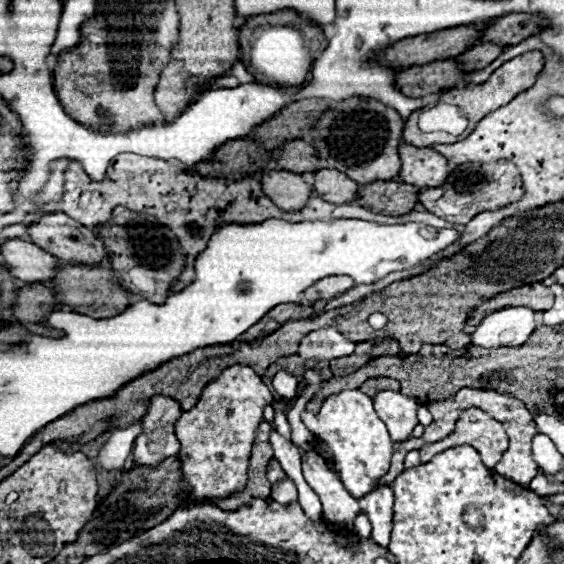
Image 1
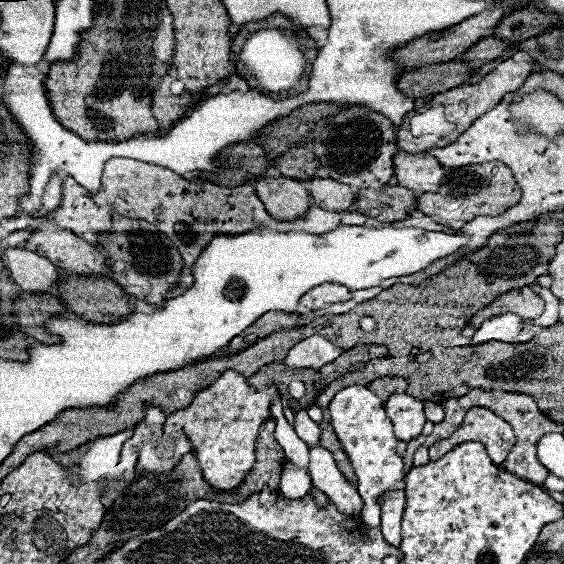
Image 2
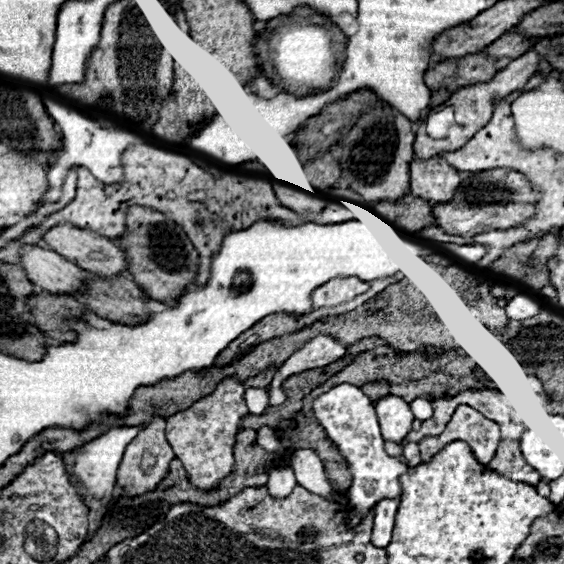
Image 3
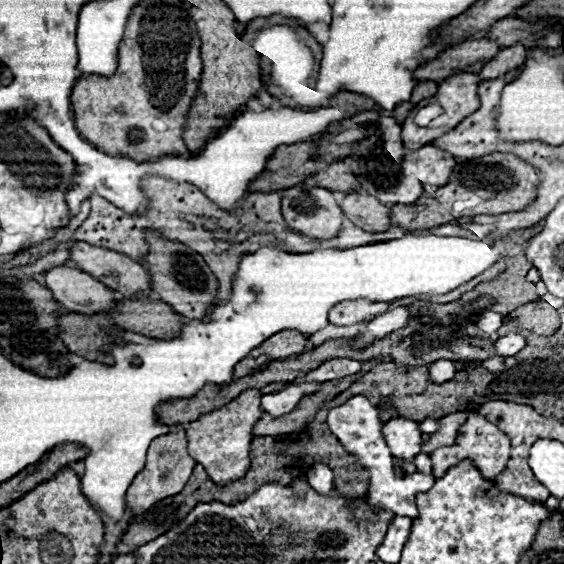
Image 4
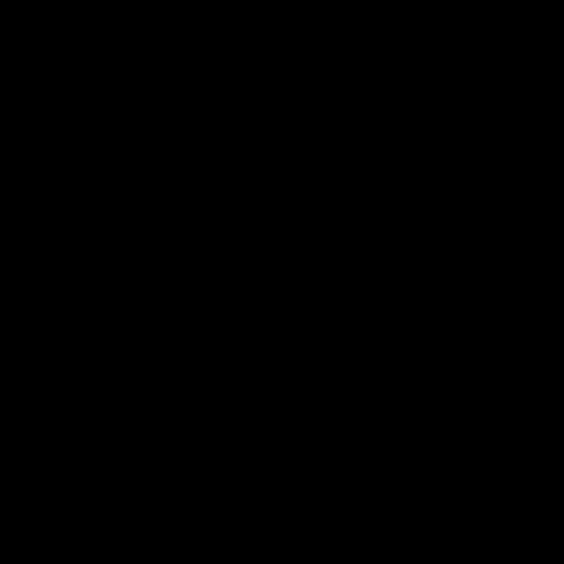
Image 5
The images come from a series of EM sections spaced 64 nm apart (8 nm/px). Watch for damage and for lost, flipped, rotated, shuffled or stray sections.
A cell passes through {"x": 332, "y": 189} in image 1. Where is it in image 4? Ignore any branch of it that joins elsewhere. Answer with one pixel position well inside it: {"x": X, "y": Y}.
{"x": 366, "y": 211}

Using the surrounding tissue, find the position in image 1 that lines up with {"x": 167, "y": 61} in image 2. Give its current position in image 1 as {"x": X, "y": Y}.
{"x": 177, "y": 58}

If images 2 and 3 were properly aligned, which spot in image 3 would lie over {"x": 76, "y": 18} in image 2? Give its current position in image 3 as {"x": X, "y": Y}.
{"x": 76, "y": 34}

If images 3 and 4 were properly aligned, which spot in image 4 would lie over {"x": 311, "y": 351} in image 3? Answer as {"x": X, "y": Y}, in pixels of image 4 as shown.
{"x": 325, "y": 361}

